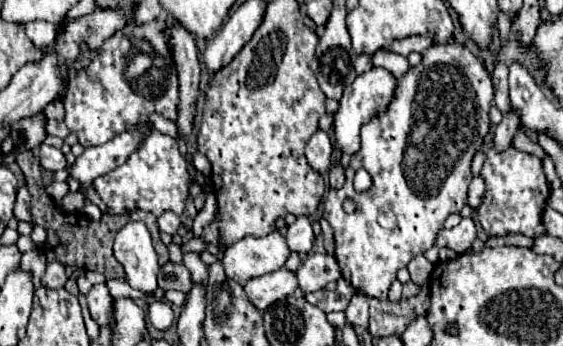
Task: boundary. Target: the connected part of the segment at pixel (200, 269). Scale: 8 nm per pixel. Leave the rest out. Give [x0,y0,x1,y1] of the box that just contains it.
[184,252,208,284]

